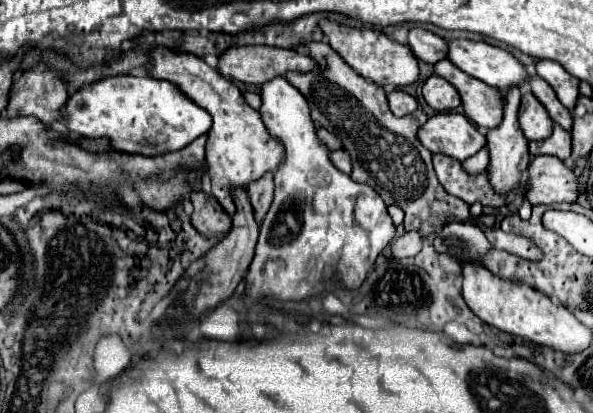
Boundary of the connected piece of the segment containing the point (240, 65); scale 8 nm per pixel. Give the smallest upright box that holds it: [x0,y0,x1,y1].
[217,46,315,86]

